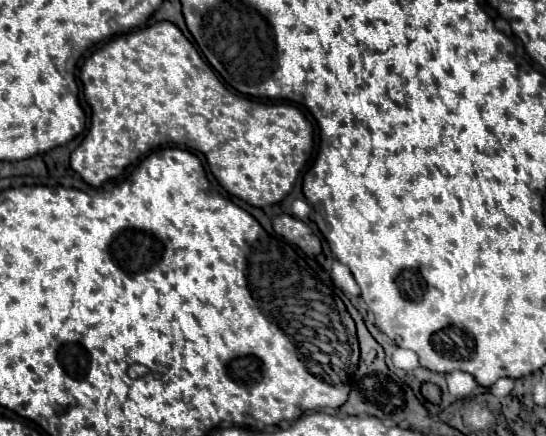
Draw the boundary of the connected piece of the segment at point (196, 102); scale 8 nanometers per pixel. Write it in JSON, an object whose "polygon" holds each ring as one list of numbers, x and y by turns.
{"polygon":[[160,21,110,39,84,61,80,81,92,117,84,141,70,155,70,167,92,187,118,177,134,159,138,161,148,151,176,145,202,153,212,175,230,195,254,207,264,207,282,201,290,193,298,171,312,151,312,125,302,111,290,103,264,105,228,91,194,45,170,21]]}

